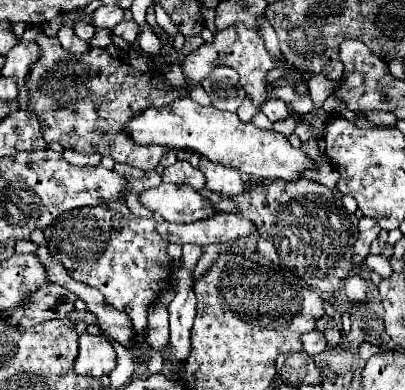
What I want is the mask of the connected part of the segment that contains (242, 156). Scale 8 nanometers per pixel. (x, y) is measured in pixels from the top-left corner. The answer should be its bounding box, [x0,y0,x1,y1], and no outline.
[127,98,315,182]

